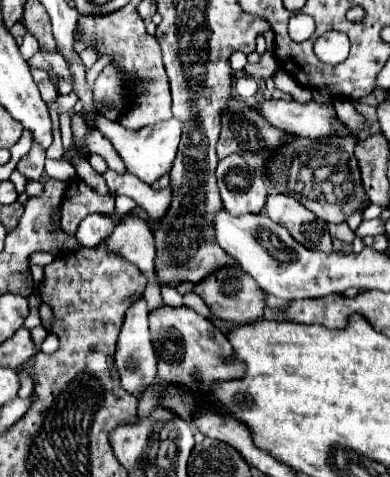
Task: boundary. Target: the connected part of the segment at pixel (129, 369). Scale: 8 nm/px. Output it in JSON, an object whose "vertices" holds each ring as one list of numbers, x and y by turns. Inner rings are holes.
{"vertices":[[137,298,125,314,121,334,119,334,119,340,117,340,115,364,117,364,119,376,121,376,121,386,125,390,129,390,131,394,145,390,145,386,149,386,157,376,157,360,155,360,155,354,153,354,151,338,149,338,147,314,149,314,149,310,147,310,147,304,145,304,145,298]]}

